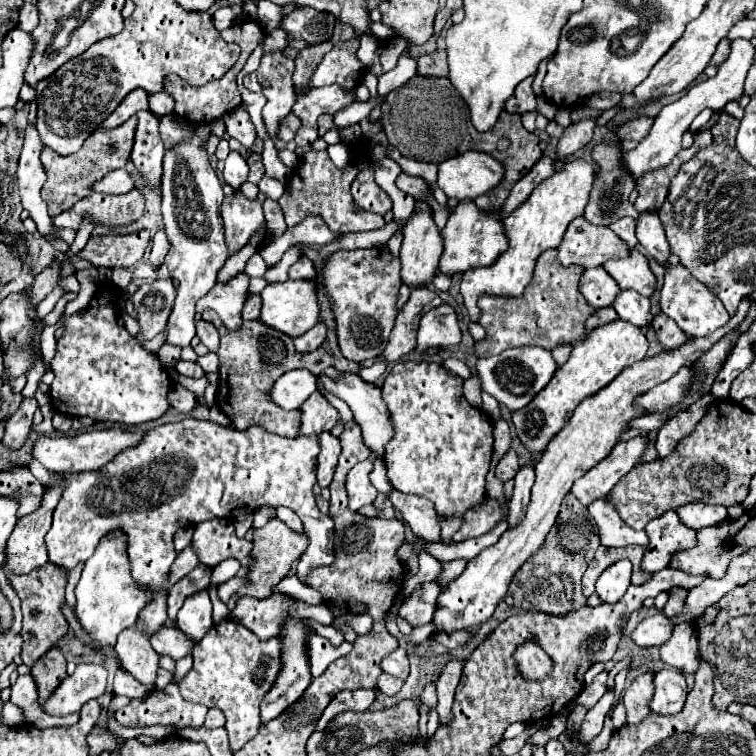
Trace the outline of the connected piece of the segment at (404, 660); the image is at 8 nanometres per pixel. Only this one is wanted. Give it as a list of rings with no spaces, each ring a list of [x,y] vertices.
[[[399,646],[389,656],[385,656],[381,660],[381,670],[387,672],[387,674],[391,674],[391,676],[397,676],[397,678],[405,680],[409,676],[409,658],[407,658],[405,648]]]

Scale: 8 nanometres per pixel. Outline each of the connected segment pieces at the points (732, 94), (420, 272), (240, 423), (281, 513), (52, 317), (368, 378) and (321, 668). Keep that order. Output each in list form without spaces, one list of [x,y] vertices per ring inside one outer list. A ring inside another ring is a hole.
[[[735,40],[731,42],[731,52],[729,52],[729,58],[717,68],[717,74],[713,78],[707,78],[705,82],[699,82],[699,84],[693,84],[679,100],[663,106],[663,110],[657,114],[655,118],[655,124],[649,132],[649,136],[645,140],[639,142],[639,146],[635,150],[629,150],[623,154],[623,160],[627,164],[627,170],[637,178],[641,176],[643,172],[649,172],[649,170],[657,170],[657,168],[663,168],[667,166],[673,156],[679,154],[681,150],[681,138],[683,138],[683,132],[689,130],[689,124],[693,122],[693,118],[703,110],[703,108],[711,108],[711,110],[721,110],[727,102],[731,100],[739,100],[743,96],[743,82],[745,82],[745,76],[749,72],[753,64],[753,52],[751,52],[751,42],[741,42],[741,40]]]
[[[417,202],[415,204],[415,214],[409,218],[407,226],[403,228],[403,246],[399,252],[399,260],[401,260],[401,282],[407,284],[409,288],[423,288],[427,284],[431,284],[435,272],[437,272],[437,264],[443,252],[443,240],[441,240],[441,232],[437,230],[435,222],[433,222],[433,214],[431,208],[425,202]]]
[[[213,310],[203,312],[203,320],[211,322],[219,330],[219,390],[217,390],[217,406],[231,418],[235,430],[245,430],[253,424],[259,424],[261,428],[285,436],[295,438],[299,434],[299,418],[301,410],[285,412],[279,406],[275,406],[269,400],[269,390],[275,384],[275,380],[295,368],[303,368],[309,372],[323,372],[329,368],[329,358],[333,358],[325,348],[317,348],[311,354],[299,354],[293,348],[293,338],[275,332],[273,328],[265,326],[259,320],[243,322],[239,330],[227,330],[221,318]],[[223,380],[223,382],[221,382]]]
[[[277,508],[277,518],[281,520],[281,522],[285,522],[289,528],[293,528],[295,532],[301,532],[303,530],[303,524],[301,524],[301,520],[299,520],[299,516],[293,512],[293,510],[289,510],[289,508]]]
[[[69,292],[65,294],[55,305],[55,308],[43,318],[45,327],[52,326],[58,322],[59,316],[64,312],[65,304],[77,297],[77,293]]]
[[[375,360],[375,364],[371,368],[361,368],[357,372],[357,376],[361,376],[361,380],[365,380],[365,382],[373,382],[373,380],[377,380],[385,372],[385,368],[387,368],[387,362]]]
[[[311,636],[309,640],[309,662],[311,662],[311,674],[313,676],[321,676],[325,672],[325,668],[341,658],[341,656],[347,656],[351,652],[351,644],[343,642],[339,648],[331,646],[329,640],[321,638],[321,636]]]

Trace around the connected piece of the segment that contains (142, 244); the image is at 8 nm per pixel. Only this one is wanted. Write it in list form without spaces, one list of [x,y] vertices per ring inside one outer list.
[[[139,230],[123,236],[93,234],[87,246],[77,256],[91,262],[95,268],[117,268],[117,266],[129,268],[143,258],[149,240],[151,240],[149,230]]]

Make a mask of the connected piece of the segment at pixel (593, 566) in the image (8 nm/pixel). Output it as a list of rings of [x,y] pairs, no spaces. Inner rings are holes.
[[[605,546],[597,548],[597,552],[595,552],[591,564],[587,566],[585,576],[583,576],[583,596],[585,598],[589,598],[595,592],[595,582],[607,566],[611,566],[617,560],[628,559],[627,550],[629,548],[605,548]]]

